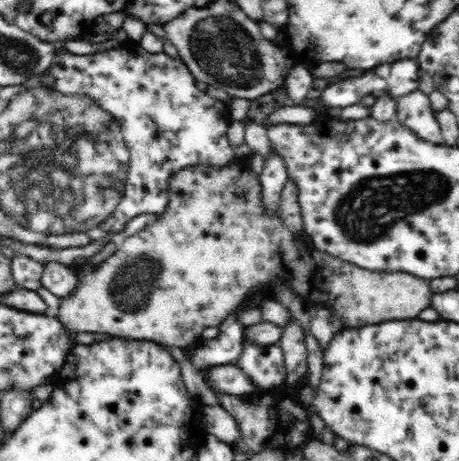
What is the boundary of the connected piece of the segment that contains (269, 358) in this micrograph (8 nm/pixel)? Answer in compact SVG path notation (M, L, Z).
M243 338L243 352L238 366L254 384L256 391L272 392L279 389L286 376L286 360L282 348L269 345L265 348Z

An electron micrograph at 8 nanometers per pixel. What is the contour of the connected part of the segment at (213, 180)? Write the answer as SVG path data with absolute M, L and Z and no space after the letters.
M230 162L222 168L212 168L208 165L187 166L185 169L176 171L169 182L168 206L156 218L148 223L142 230L125 238L124 243L117 247L116 252L112 256L107 256L100 266L87 270L85 273L79 273L79 280L76 288L70 296L60 299L58 320L64 325L71 338L71 346L78 345L76 335L78 333L92 334L108 334L112 337L121 337L124 339L134 339L138 341L153 341L167 347L176 347L186 350L195 341L202 338L202 333L206 328L212 326L220 326L226 316L230 312L234 312L246 298L250 298L250 294L260 293L263 296L269 296L270 285L272 280L280 280L287 284L301 298L305 299L308 304L320 304L329 308L336 316L341 318L344 326L350 328L360 328L373 324L380 324L386 321L418 319L420 312L424 308L430 307L432 300L432 290L430 290L430 281L419 276L398 271L395 273L382 273L380 271L366 270L353 265L352 263L330 256L324 251L320 251L313 245L310 236L304 230L299 234L293 234L284 226L280 216L276 211L266 213L264 205L262 205L262 187L260 187L259 175L254 173L252 169L244 170L235 163Z

